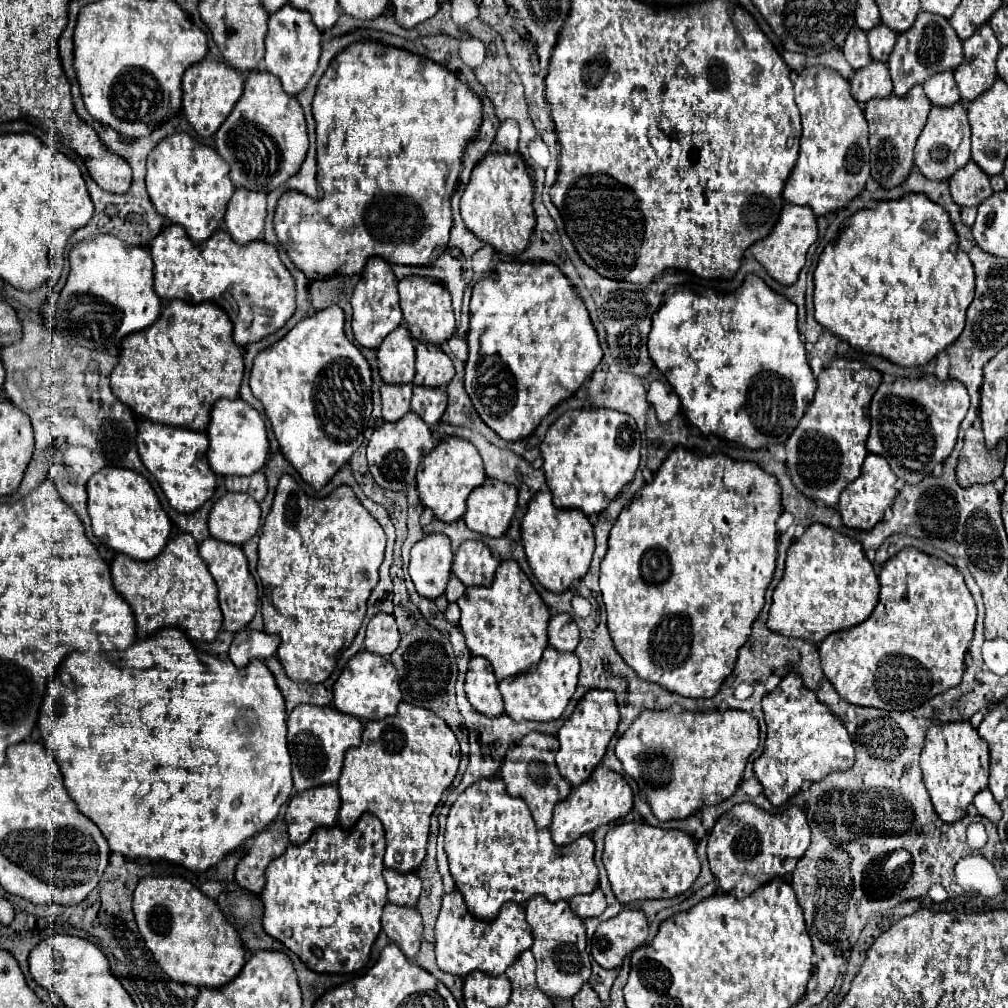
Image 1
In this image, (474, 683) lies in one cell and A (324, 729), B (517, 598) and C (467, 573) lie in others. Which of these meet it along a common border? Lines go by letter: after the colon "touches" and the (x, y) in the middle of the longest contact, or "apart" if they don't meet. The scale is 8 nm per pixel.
A: apart
B: touches (487, 662)
C: apart

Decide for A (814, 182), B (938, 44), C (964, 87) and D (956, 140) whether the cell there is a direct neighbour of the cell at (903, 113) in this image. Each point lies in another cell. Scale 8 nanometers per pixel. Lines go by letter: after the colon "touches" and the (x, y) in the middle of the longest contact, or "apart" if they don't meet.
A: touches (868, 139)
B: touches (906, 92)
C: apart
D: touches (918, 137)

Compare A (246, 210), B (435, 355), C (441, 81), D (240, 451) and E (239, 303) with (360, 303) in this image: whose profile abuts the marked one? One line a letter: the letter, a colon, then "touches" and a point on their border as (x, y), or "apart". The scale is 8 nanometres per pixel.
A: apart
B: apart
C: touches (373, 257)
D: apart
E: apart

